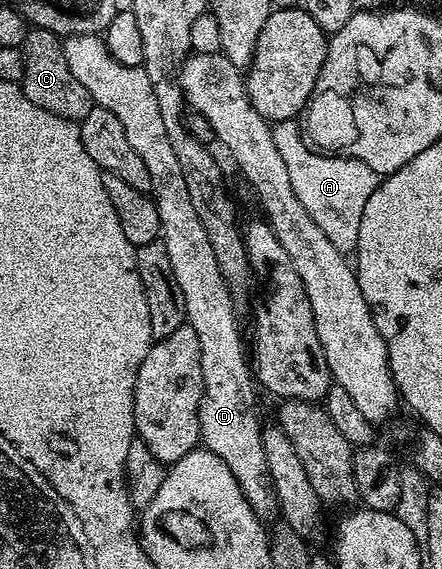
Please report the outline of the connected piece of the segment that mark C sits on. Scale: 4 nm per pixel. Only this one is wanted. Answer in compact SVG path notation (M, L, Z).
M31 28L20 46L24 55L24 75L20 84L26 98L36 103L36 107L44 107L44 111L81 123L92 108L92 102L88 91L84 91L84 86L72 76L72 70L64 59L62 43L63 38L52 31Z

